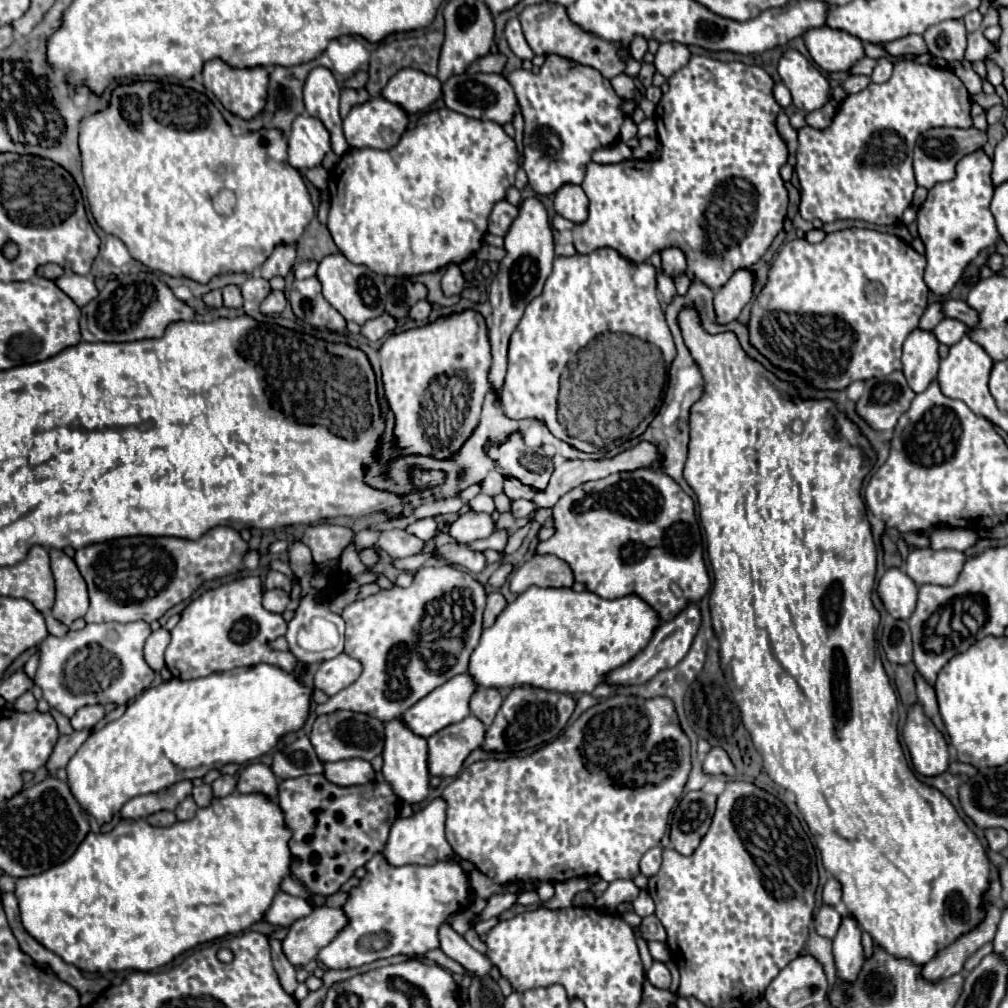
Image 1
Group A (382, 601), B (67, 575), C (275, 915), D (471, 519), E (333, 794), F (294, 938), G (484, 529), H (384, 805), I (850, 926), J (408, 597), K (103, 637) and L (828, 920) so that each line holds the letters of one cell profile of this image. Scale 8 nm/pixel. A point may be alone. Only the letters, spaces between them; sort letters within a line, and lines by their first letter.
A J
B
C
D G
E H
F
I
K
L

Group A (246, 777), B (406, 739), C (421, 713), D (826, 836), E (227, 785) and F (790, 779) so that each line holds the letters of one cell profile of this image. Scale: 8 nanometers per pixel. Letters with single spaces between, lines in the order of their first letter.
A
B
C
D F
E

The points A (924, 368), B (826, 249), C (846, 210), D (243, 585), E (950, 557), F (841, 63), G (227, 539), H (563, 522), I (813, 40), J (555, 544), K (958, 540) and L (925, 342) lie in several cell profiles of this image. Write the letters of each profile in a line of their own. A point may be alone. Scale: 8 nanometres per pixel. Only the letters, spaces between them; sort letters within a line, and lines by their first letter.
A L
B
C
D
E
F I
G
H J
K

